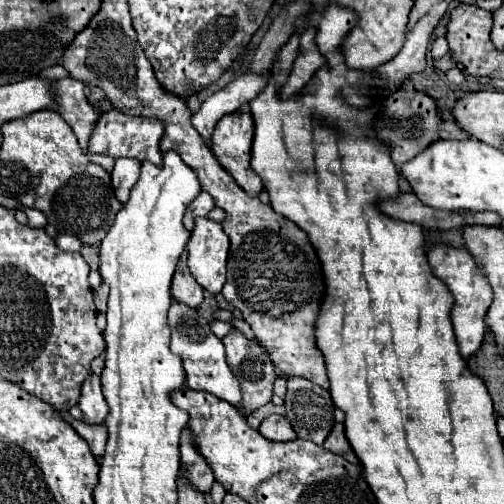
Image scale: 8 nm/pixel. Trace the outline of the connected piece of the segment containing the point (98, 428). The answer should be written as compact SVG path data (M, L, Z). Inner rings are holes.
M59 410L59 414L65 422L69 422L87 440L87 444L95 456L105 454L105 444L107 444L107 428L105 425L86 425L81 420L74 419L67 410Z

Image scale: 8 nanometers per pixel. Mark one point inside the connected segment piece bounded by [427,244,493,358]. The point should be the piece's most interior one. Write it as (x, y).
(456, 267)

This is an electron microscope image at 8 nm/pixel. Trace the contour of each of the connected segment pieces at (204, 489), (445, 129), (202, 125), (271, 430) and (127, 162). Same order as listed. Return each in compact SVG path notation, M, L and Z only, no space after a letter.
M185 428L181 434L181 466L185 470L187 482L197 488L201 494L207 494L215 482L209 464L205 464L203 456L195 450L191 442L191 432Z
M443 120L443 124L439 126L439 136L441 136L441 138L453 138L453 140L463 140L463 138L467 138L465 132L459 130L453 120Z
M247 72L243 76L239 76L237 80L233 80L225 90L213 94L211 98L207 98L199 112L193 114L191 122L195 126L195 130L203 136L205 144L211 144L211 132L217 124L219 118L223 118L225 114L231 114L231 112L237 112L243 104L251 102L267 84L269 80L269 74L253 74L253 72Z
M273 414L269 418L265 418L259 426L259 432L269 438L269 440L275 440L275 442L287 442L287 440L293 440L297 438L297 434L293 432L291 424L285 420L285 416L279 416L279 414Z
M133 158L115 160L115 168L111 172L111 184L113 184L115 196L121 204L125 204L129 200L129 190L139 180L139 168L141 168L141 162L137 162Z

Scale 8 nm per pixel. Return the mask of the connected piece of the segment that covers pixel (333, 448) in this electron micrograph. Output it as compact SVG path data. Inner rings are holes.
M335 424L335 426L333 426L333 430L331 430L331 434L327 436L323 448L327 448L329 452L339 454L339 456L343 456L345 460L353 462L353 450L351 450L351 446L349 446L349 442L347 442L347 438L345 438L343 424Z

